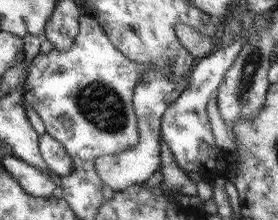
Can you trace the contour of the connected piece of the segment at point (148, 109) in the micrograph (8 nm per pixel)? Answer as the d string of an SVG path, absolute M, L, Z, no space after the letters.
M145 73L134 89L134 112L137 113L138 127L140 131L140 142L131 149L114 153L113 155L102 155L96 159L98 175L102 182L111 187L113 191L123 191L135 184L146 183L150 177L161 167L161 118L171 103L179 97L179 94L189 85L189 79L185 78L178 83L172 83L159 73Z

